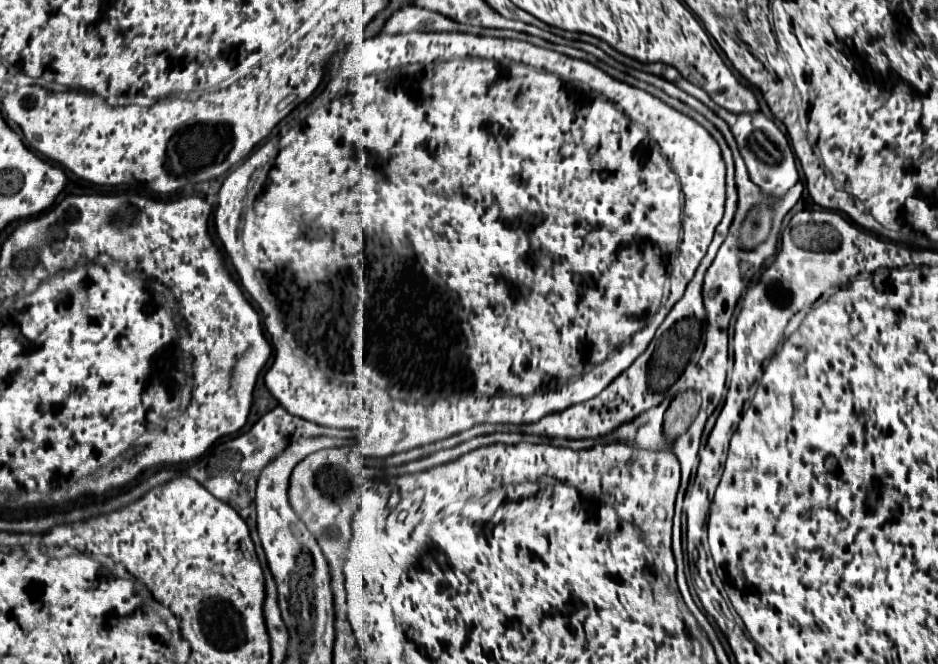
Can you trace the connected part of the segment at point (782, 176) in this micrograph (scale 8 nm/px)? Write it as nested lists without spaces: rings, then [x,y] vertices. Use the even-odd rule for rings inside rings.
[[[690,84],[690,86],[692,86],[690,94],[694,98],[704,102],[710,110],[714,110],[722,120],[728,122],[728,126],[730,126],[730,130],[732,130],[732,134],[734,134],[734,138],[738,142],[740,154],[742,154],[742,158],[746,162],[746,168],[750,172],[750,180],[756,186],[762,186],[762,190],[766,190],[772,196],[786,194],[786,190],[792,188],[798,182],[798,170],[796,170],[796,160],[794,160],[794,152],[792,152],[792,148],[788,144],[788,138],[778,130],[778,126],[770,118],[766,118],[762,112],[732,114],[732,112],[720,108],[718,104],[714,104],[710,100],[710,96],[702,88],[698,88],[694,84]],[[766,158],[768,158],[768,162],[766,162]]]

